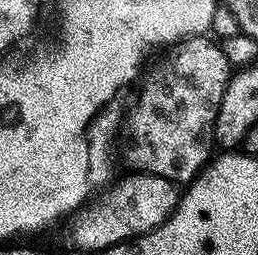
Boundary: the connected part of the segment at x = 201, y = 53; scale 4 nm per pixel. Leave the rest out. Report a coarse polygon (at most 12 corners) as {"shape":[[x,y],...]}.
{"shape":[[188,37],[120,125],[131,170],[189,183],[215,148],[232,76]]}

